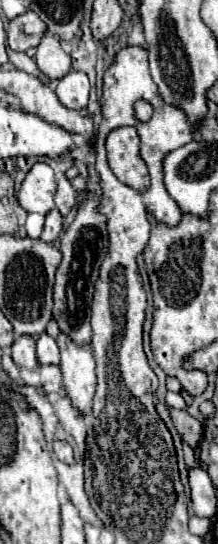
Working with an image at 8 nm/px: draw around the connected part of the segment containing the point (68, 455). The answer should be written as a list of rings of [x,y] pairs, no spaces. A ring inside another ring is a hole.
[[[56,441],[54,443],[54,451],[56,451],[56,455],[58,455],[58,459],[60,461],[64,461],[64,463],[68,463],[68,461],[72,461],[72,447],[66,443],[66,441]]]

